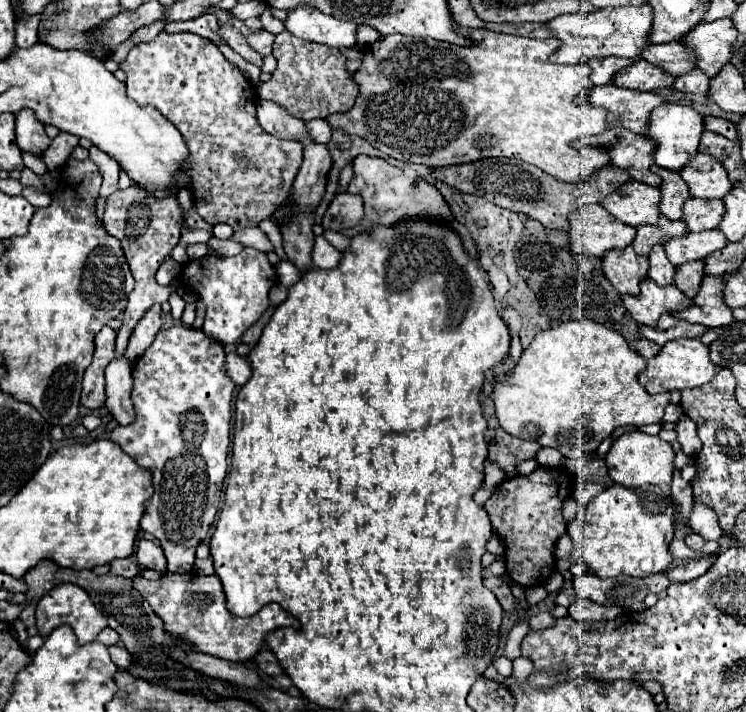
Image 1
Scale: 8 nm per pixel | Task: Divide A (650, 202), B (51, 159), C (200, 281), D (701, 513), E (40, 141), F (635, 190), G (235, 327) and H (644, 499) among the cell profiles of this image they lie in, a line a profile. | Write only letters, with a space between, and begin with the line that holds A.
A F
B
C G
D
E
H

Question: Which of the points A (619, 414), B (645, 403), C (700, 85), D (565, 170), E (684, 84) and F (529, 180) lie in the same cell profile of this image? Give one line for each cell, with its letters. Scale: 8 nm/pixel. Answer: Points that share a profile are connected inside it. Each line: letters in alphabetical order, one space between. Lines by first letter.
A B
C E
D
F

